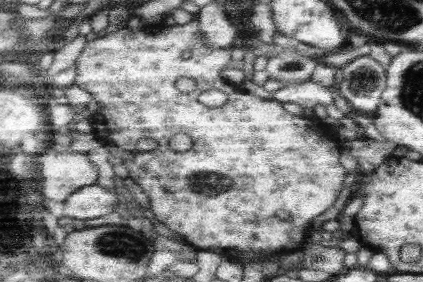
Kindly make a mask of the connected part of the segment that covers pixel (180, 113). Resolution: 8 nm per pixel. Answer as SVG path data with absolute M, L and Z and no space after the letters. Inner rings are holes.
M196 17L192 22L185 25L179 25L177 23L171 27L163 25L163 28L158 32L148 31L147 28L143 28L138 32L131 32L129 28L125 28L116 32L104 32L100 34L94 40L87 42L85 49L82 50L82 56L76 63L78 72L75 84L89 92L100 105L97 113L91 119L92 124L95 125L95 129L93 129L95 135L102 139L104 143L115 145L118 148L121 147L121 150L129 151L132 154L134 152L132 159L125 160L123 163L127 165L127 169L130 172L129 177L149 197L149 211L153 211L155 217L159 218L159 221L162 221L169 230L179 234L182 239L189 245L191 244L196 247L197 250L205 250L219 255L235 255L235 257L241 259L243 265L249 265L261 262L266 256L284 253L285 251L295 251L297 245L303 245L305 243L305 236L311 231L311 221L335 205L339 191L344 187L343 183L345 183L347 173L345 173L345 167L341 165L341 149L343 147L339 147L337 135L335 137L331 137L331 135L329 137L323 137L317 131L317 125L311 121L312 118L303 119L303 117L295 117L295 115L291 115L291 113L287 113L283 109L282 102L275 99L269 100L253 96L232 85L229 81L226 81L221 69L229 61L231 61L231 48L211 49L206 44L206 38L202 37L201 25L199 25L199 20ZM181 77L193 79L196 82L197 89L193 93L181 93L177 89L177 81ZM209 89L216 89L226 93L228 100L222 106L215 107L215 109L206 107L199 101L199 95L203 91L209 91ZM179 133L187 133L187 135L191 135L195 139L195 145L191 149L191 155L175 153L169 147L169 141L173 139L173 135L179 135ZM141 139L155 139L159 143L159 149L155 149L151 153L139 153L137 151L137 143ZM283 209L291 213L291 219L279 219L279 217L275 217Z

